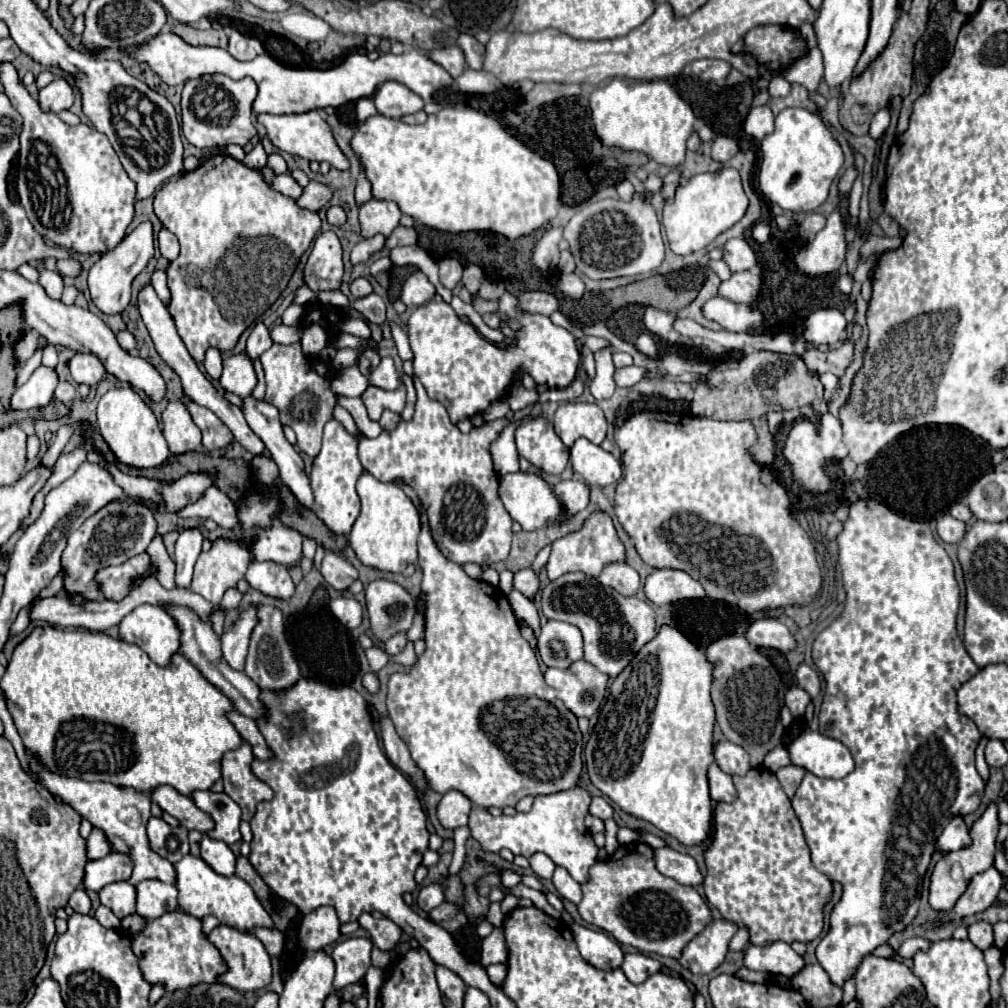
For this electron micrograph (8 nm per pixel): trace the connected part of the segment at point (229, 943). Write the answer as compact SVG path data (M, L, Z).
M218 926L208 934L208 940L212 944L216 944L216 948L220 948L220 952L228 964L228 972L224 976L220 976L220 982L224 982L226 986L240 990L240 992L260 990L260 988L270 984L270 980L272 980L270 954L266 952L264 944L256 936L240 932L240 930L230 928L230 926Z

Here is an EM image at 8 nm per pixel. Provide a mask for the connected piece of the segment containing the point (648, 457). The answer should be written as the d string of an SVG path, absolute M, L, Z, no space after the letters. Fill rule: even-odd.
M638 412L614 430L614 440L622 450L622 464L624 464L624 476L622 476L620 484L616 486L614 512L616 512L616 518L622 524L624 532L632 538L634 548L636 548L638 556L644 560L644 564L648 564L652 568L684 570L704 586L708 598L720 600L732 608L740 608L748 614L758 612L758 610L768 610L768 608L790 606L790 604L806 606L812 602L812 598L816 596L816 592L820 590L820 584L822 584L820 566L816 562L816 550L814 550L808 534L800 528L784 486L772 476L772 472L768 468L756 464L748 456L748 448L756 442L756 432L750 422L720 422L720 420L712 420L712 418L680 416L680 414L666 414L666 412Z

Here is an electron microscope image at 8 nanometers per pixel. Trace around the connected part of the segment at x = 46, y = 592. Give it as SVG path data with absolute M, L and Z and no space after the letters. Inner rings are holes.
M61 569L60 572L53 578L52 582L41 590L41 592L37 595L37 597L33 600L33 602L57 595L64 587L63 587L63 577L64 571Z

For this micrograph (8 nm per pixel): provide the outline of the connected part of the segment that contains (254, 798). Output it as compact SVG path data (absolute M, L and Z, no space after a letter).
M248 742L226 752L222 760L224 792L242 808L242 820L246 822L252 820L258 802L270 800L274 796L272 788L254 776L252 762L254 752Z

